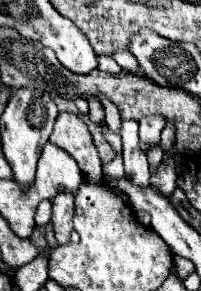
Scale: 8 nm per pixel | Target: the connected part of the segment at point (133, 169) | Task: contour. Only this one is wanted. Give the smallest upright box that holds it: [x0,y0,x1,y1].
[121,119,149,185]

